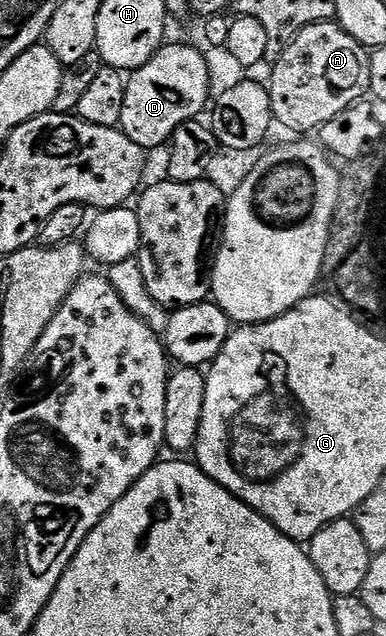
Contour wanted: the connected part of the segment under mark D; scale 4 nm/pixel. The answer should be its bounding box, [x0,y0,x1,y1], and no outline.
[119,43,212,150]

